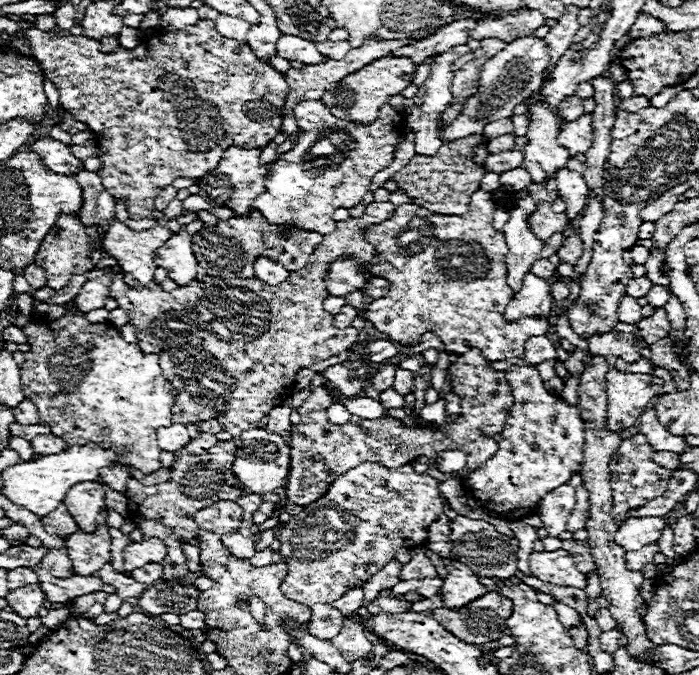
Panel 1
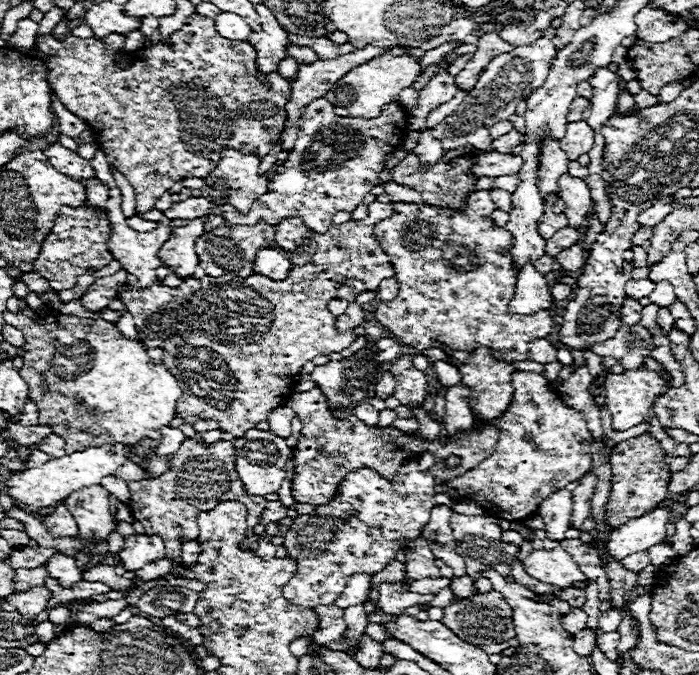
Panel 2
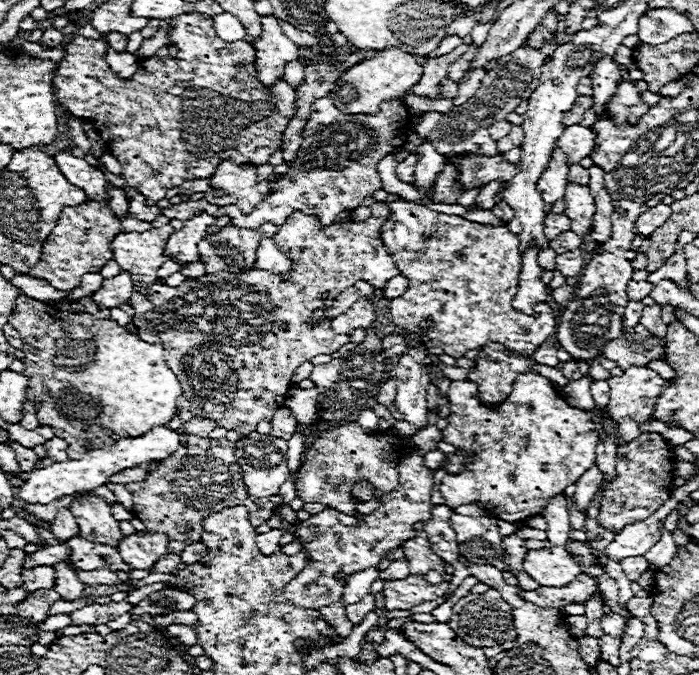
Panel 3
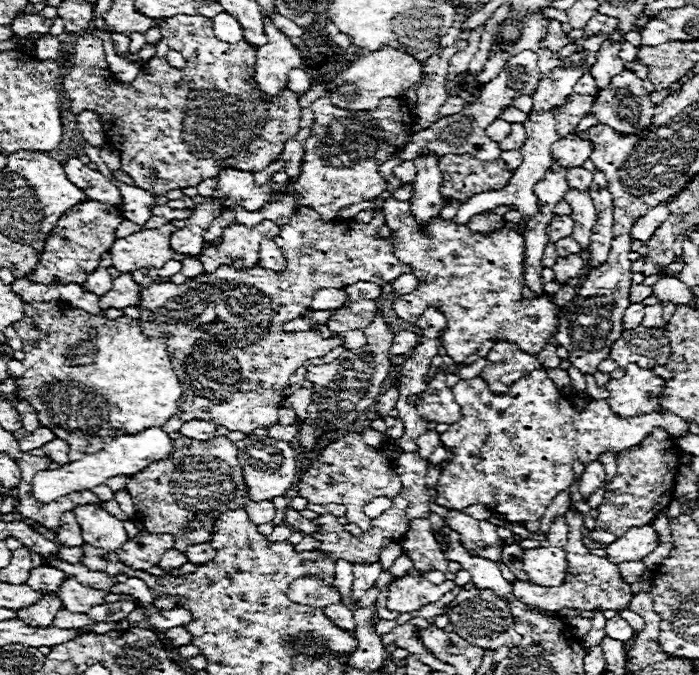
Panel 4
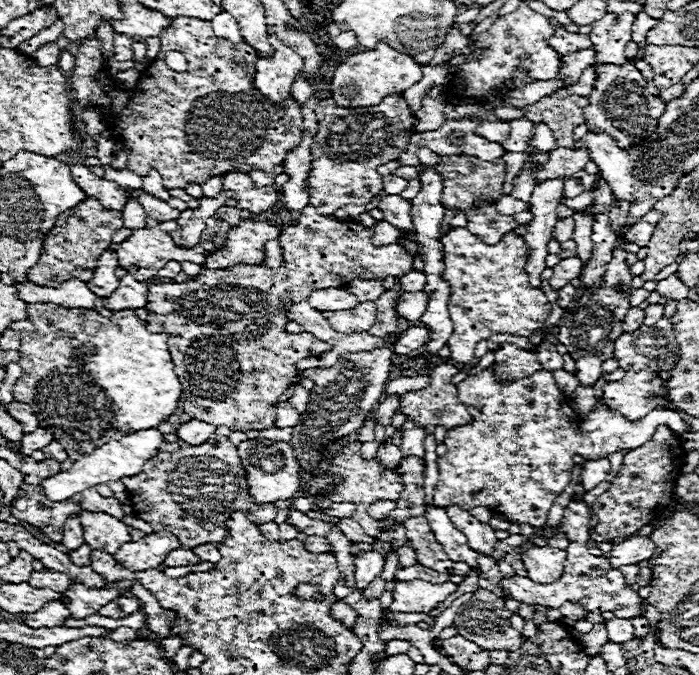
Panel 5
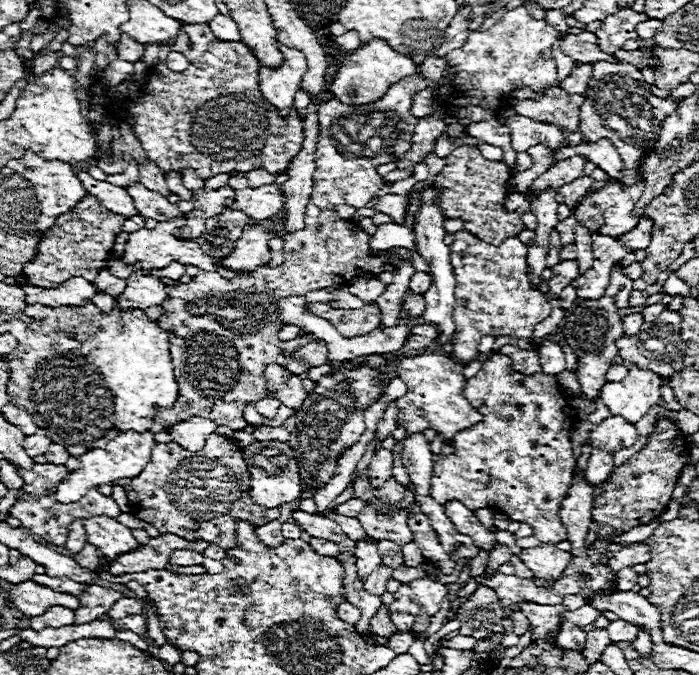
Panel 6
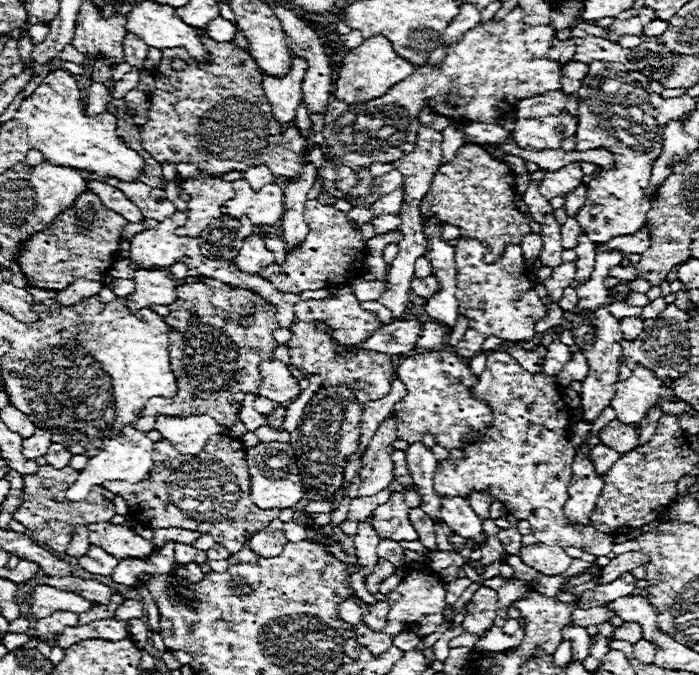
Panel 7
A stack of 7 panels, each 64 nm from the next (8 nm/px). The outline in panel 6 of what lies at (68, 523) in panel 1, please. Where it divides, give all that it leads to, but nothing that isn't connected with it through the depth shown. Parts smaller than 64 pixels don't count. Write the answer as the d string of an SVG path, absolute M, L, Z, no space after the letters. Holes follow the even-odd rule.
M76 520L74 524L68 526L68 544L66 544L66 550L70 554L80 554L82 548L86 546L86 530L84 526L80 524L80 520Z

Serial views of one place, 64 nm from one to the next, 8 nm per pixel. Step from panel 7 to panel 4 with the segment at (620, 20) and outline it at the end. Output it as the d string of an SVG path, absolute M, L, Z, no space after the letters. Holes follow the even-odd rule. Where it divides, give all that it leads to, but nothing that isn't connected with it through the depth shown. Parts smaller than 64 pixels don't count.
M598 14L598 16L592 17L588 20L588 24L584 26L586 34L588 36L594 36L594 34L612 34L614 30L618 30L618 20L612 18L612 16L604 16L604 14ZM624 38L620 40L606 40L602 46L600 46L600 52L596 54L598 60L596 64L592 66L592 76L598 84L598 88L608 88L610 84L610 76L614 74L620 74L624 70L624 62L622 58L618 56L620 48L624 44Z

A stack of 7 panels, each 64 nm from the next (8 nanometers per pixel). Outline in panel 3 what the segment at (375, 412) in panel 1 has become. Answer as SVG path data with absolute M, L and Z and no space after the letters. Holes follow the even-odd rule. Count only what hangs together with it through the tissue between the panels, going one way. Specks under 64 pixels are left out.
M370 408L362 410L360 416L358 416L358 424L360 424L364 430L368 430L368 432L378 430L378 420L380 420L380 418L378 418Z

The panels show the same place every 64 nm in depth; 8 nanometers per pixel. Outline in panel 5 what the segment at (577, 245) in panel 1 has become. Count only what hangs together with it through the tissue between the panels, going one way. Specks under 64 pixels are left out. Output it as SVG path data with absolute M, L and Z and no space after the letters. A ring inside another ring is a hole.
M564 258L554 266L554 274L550 278L550 286L554 290L560 290L566 284L570 284L574 278L578 278L580 272L582 272L582 262L578 258Z

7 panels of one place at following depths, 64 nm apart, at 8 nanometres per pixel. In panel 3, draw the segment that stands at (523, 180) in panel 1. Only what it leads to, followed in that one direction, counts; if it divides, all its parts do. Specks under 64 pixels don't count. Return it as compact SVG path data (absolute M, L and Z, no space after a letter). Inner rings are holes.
M492 181L480 194L478 194L478 198L474 200L478 206L482 206L484 210L490 210L490 208L494 208L494 200L492 200L492 196L502 188L502 186L506 186L507 182L500 181Z

